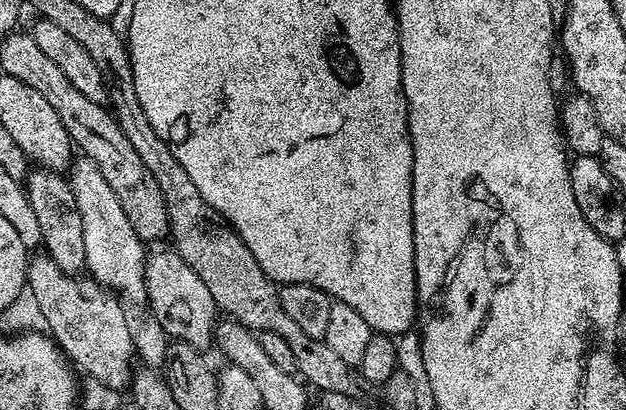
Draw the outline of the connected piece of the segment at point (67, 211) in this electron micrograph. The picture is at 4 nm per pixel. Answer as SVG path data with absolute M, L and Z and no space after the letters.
M32 167L25 181L27 197L41 222L41 248L65 274L78 277L86 269L85 230L81 230L81 213L77 210L77 198L73 198L71 181L66 175L50 168Z

